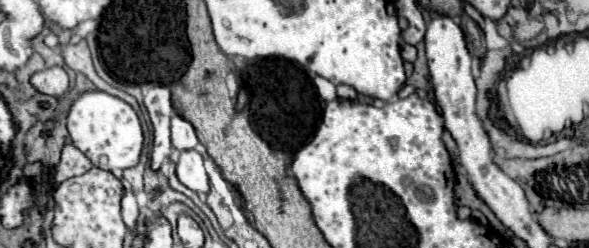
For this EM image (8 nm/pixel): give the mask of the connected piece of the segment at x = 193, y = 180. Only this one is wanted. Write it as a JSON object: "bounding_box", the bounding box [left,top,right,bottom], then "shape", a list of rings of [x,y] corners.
{"bounding_box":[176,150,208,194],"shape":[[[196,150],[180,152],[180,160],[176,164],[176,174],[178,174],[178,180],[184,186],[188,186],[190,190],[196,190],[202,194],[208,192],[208,174],[204,170],[200,152],[196,152]]]}

